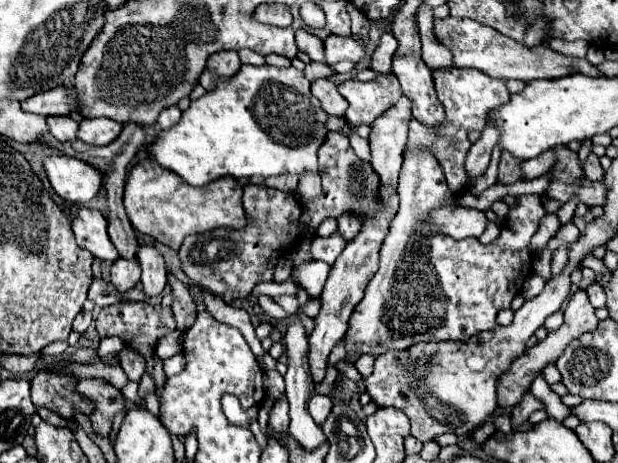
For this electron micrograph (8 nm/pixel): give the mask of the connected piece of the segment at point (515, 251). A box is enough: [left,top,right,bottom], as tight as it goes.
[345,150,545,362]

